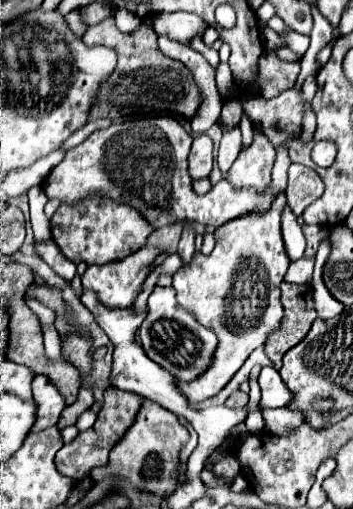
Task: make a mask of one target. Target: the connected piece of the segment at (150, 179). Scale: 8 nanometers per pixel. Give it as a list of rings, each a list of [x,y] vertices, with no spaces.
[[[171,115],[113,123],[107,129],[93,131],[81,145],[67,151],[63,161],[43,181],[43,191],[49,199],[59,199],[69,205],[81,203],[89,197],[123,201],[125,205],[135,207],[153,227],[165,227],[177,221],[219,227],[243,213],[269,209],[271,197],[285,191],[291,159],[287,143],[281,143],[273,165],[273,181],[265,193],[259,195],[253,189],[235,189],[227,179],[221,179],[209,193],[197,195],[191,187],[185,157],[191,141],[191,133]]]

